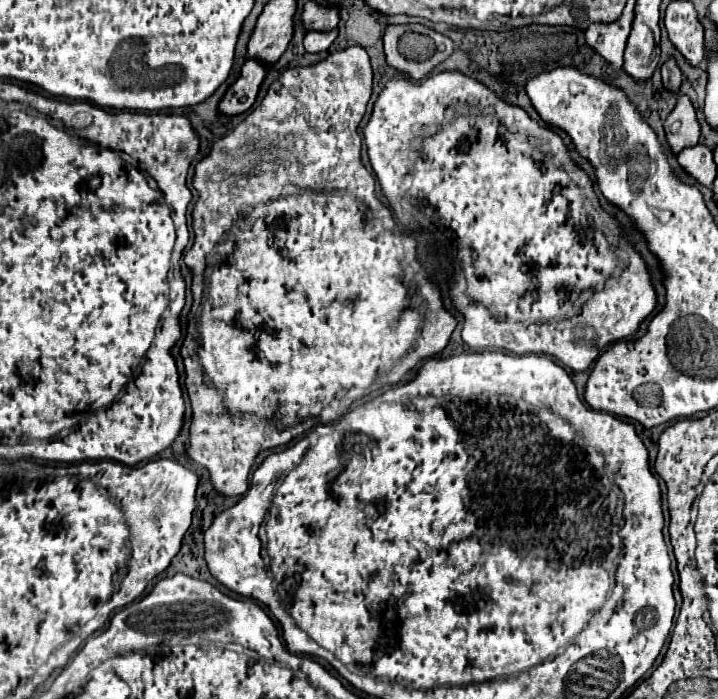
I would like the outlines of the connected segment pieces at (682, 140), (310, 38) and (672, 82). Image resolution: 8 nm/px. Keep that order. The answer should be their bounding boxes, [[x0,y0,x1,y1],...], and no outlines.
[[664,96,700,154],[304,30,338,52],[662,58,682,90]]

